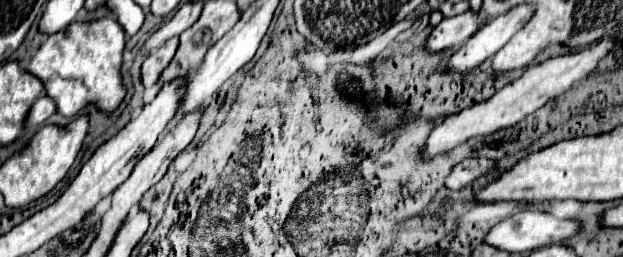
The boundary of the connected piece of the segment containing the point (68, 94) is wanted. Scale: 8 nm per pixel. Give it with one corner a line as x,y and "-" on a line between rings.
113,16
95,22
73,22
63,32
49,36
25,70
43,82
47,94
57,102
57,112
61,116
75,116
89,104
111,114
127,94
121,80
123,48
125,32

